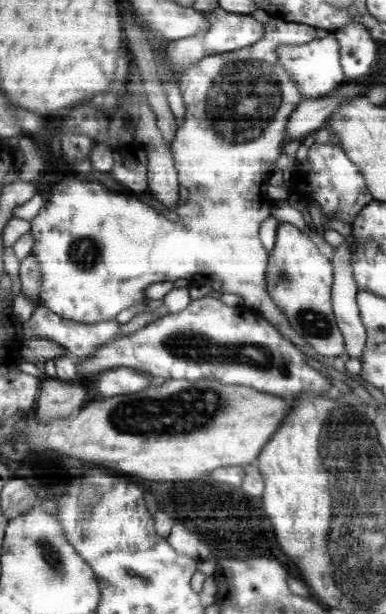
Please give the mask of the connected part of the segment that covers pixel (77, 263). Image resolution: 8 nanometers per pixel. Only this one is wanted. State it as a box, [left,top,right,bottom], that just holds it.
[30,19,333,365]

